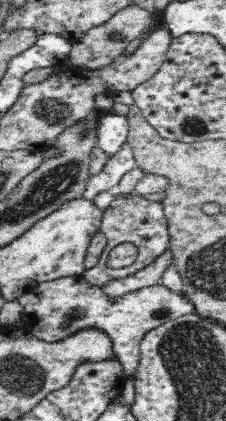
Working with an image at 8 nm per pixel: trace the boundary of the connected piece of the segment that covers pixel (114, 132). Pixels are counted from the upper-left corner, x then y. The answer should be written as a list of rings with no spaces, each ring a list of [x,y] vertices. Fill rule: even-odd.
[[[108,114],[98,120],[96,147],[109,158],[114,157],[128,143],[130,122],[126,116]]]

